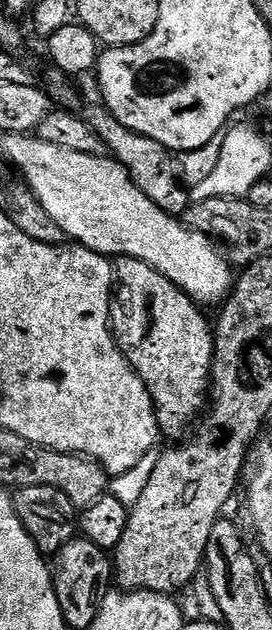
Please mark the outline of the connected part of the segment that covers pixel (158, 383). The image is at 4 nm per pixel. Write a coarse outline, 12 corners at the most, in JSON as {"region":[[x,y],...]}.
{"region":[[144,261],[113,264],[114,342],[159,432],[208,403],[203,308]]}

